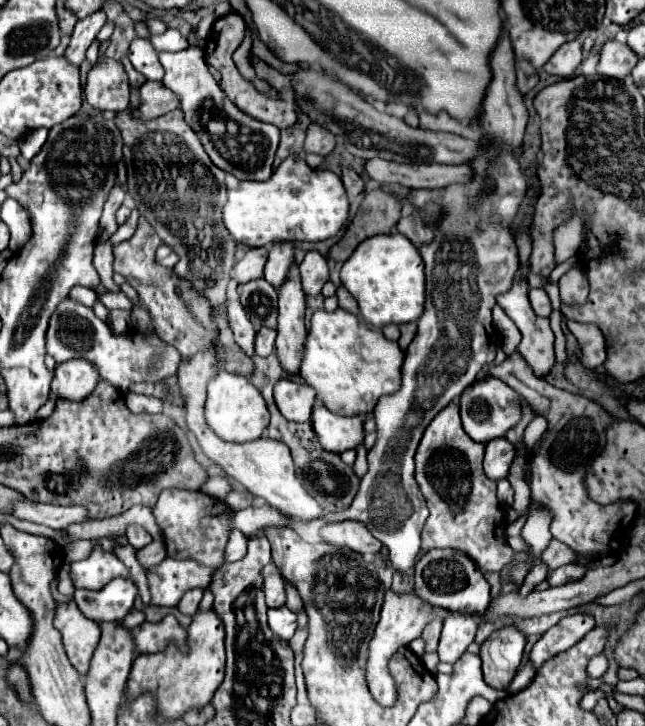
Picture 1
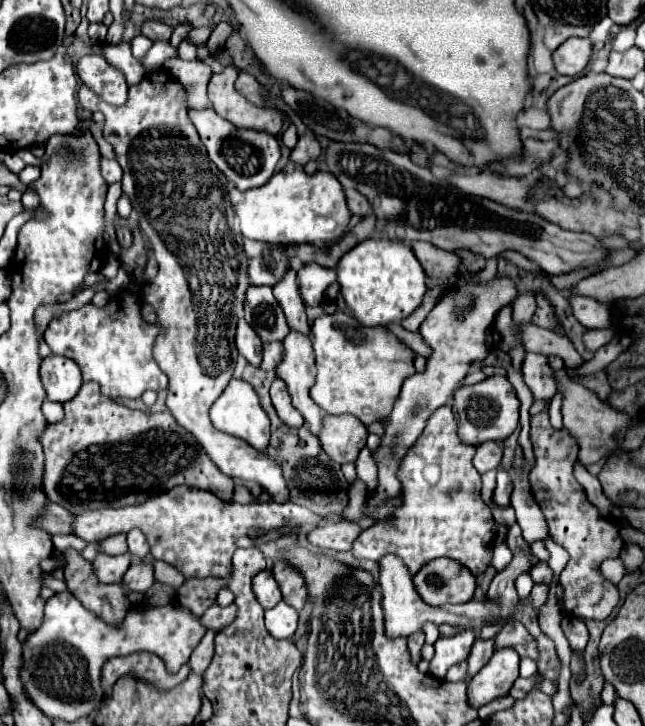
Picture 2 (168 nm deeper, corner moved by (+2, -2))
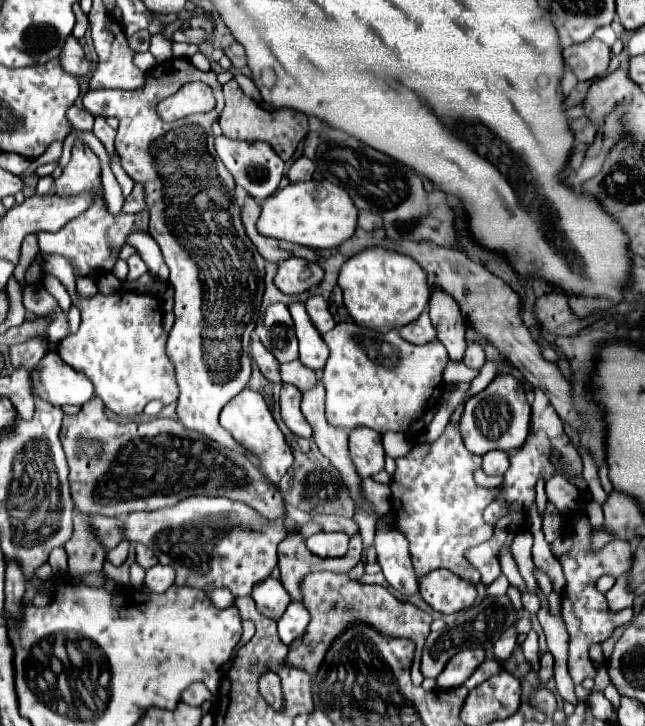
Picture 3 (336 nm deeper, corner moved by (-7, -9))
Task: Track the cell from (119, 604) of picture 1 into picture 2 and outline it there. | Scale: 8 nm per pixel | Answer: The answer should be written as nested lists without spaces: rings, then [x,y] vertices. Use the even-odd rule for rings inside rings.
[[[132,562],[128,572],[124,574],[124,580],[122,580],[122,586],[126,590],[134,590],[134,592],[146,592],[152,582],[156,582],[154,578],[154,572],[152,572],[152,564],[146,564],[146,562]]]

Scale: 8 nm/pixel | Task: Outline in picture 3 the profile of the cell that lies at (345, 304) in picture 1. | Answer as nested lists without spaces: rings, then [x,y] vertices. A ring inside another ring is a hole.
[[[449,359],[445,373],[443,373],[443,385],[453,385],[457,381],[473,381],[477,375],[479,375],[479,371],[467,367],[463,361],[451,361]]]

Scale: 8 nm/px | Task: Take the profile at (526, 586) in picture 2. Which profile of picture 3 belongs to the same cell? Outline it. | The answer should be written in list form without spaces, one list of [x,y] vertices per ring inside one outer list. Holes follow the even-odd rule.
[[[525,529],[521,533],[517,533],[517,537],[513,539],[511,543],[511,551],[513,551],[513,557],[519,565],[519,571],[525,579],[525,585],[527,585],[527,593],[535,595],[539,591],[539,585],[533,577],[533,557],[531,557],[531,547],[533,547],[533,535]]]

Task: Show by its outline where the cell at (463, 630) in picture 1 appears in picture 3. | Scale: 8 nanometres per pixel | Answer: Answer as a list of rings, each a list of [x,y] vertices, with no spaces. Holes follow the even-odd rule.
[[[461,649],[459,653],[455,653],[445,669],[439,673],[437,677],[437,687],[439,689],[455,689],[459,687],[473,671],[475,667],[485,659],[485,651],[483,649]]]

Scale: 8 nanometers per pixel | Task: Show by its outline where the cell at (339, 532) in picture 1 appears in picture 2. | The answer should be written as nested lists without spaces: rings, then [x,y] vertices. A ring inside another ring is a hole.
[[[328,522],[324,526],[318,526],[308,532],[308,542],[318,548],[328,550],[350,550],[356,536],[362,532],[360,524],[354,522]]]

